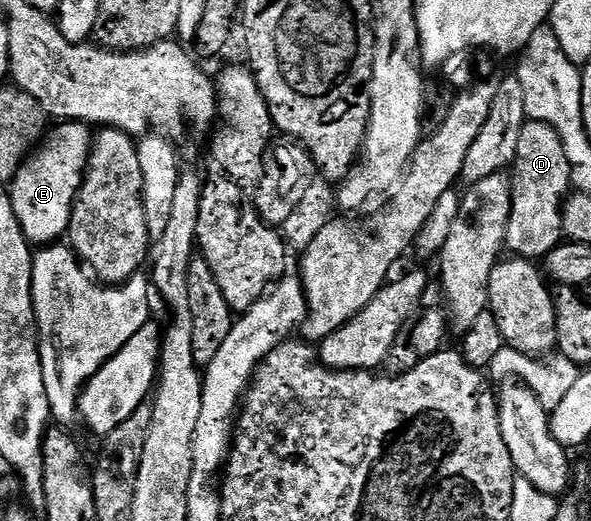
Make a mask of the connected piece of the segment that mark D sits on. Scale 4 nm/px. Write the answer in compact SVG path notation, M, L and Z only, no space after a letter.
M525 122L523 133L519 135L519 149L511 168L511 178L513 181L513 205L509 224L507 225L505 247L508 250L513 250L510 252L514 256L537 261L548 255L551 249L555 249L563 242L561 212L573 187L573 170L567 159L567 149L555 128L546 123Z

